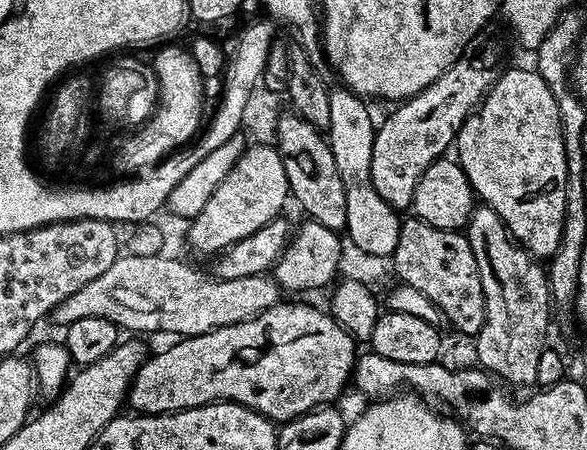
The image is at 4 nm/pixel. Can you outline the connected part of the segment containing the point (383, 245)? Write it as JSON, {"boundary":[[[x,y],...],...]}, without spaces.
{"boundary":[[[346,86],[331,88],[329,100],[329,122],[327,129],[328,144],[333,150],[333,160],[337,172],[344,183],[346,196],[345,234],[348,241],[371,254],[390,257],[394,255],[397,240],[400,238],[402,219],[398,211],[385,202],[371,178],[371,154],[376,132],[376,123],[362,97]]]}

